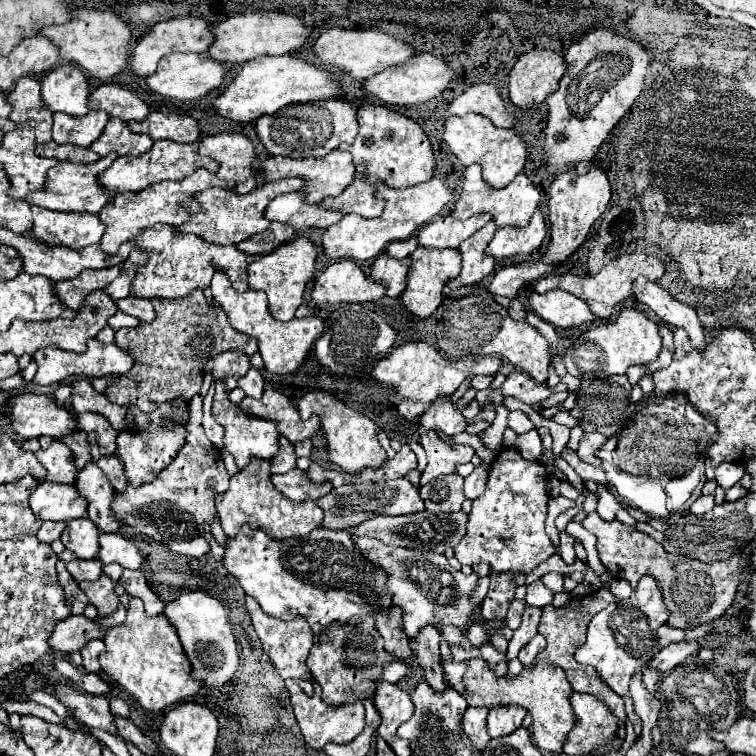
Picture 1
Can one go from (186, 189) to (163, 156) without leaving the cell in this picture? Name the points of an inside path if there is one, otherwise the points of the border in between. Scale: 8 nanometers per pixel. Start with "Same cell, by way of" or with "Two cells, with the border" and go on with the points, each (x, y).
Two cells, with the border (116, 193), (140, 192), (151, 184), (164, 182), (165, 180), (180, 182), (191, 176), (199, 168), (206, 168), (216, 173)

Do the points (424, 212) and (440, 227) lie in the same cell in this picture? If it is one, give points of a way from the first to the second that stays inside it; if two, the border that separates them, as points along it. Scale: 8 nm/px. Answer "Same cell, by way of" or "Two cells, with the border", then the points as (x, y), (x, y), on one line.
Two cells, with the border (417, 235), (418, 231), (420, 231), (420, 229), (424, 225), (429, 224), (429, 222), (432, 222), (437, 216), (440, 216), (442, 214)

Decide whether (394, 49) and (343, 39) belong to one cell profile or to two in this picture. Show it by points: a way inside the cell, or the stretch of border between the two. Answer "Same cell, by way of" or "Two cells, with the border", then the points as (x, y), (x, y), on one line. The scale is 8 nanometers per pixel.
Same cell, by way of (368, 52)

